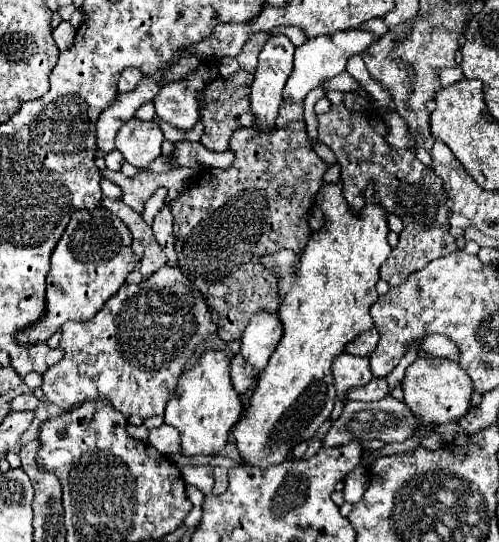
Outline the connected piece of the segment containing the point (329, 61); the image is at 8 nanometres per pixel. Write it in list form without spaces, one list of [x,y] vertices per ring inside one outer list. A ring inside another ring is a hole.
[[[343,31],[343,33],[335,33],[335,35],[323,35],[323,37],[313,37],[309,39],[305,45],[295,49],[295,65],[293,71],[283,87],[283,101],[285,103],[303,103],[307,93],[315,87],[319,87],[321,83],[329,81],[331,77],[335,77],[337,73],[345,71],[345,63],[351,55],[363,53],[377,37],[373,33],[367,31]]]

